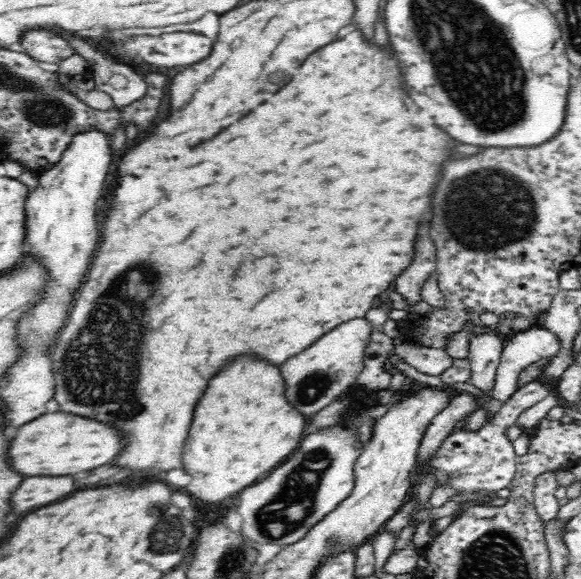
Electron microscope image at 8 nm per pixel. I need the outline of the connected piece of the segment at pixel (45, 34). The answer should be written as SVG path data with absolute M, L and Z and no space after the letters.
M28 29L20 37L20 47L32 59L59 63L62 59L76 53L74 45L68 45L64 39L56 37L46 29Z

